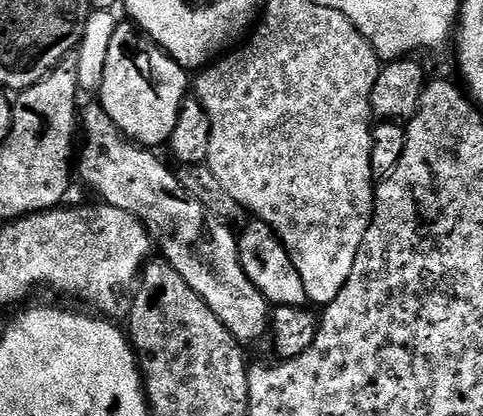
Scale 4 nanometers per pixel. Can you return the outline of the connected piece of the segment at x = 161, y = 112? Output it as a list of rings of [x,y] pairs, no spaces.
[[[120,20],[119,26],[113,33],[113,40],[109,45],[109,55],[106,56],[105,75],[101,87],[97,90],[98,104],[113,119],[113,123],[124,137],[130,137],[136,145],[144,147],[166,146],[171,140],[173,129],[177,127],[177,117],[181,115],[183,102],[189,96],[189,73],[181,68],[169,54],[148,37],[138,25],[130,20]]]

